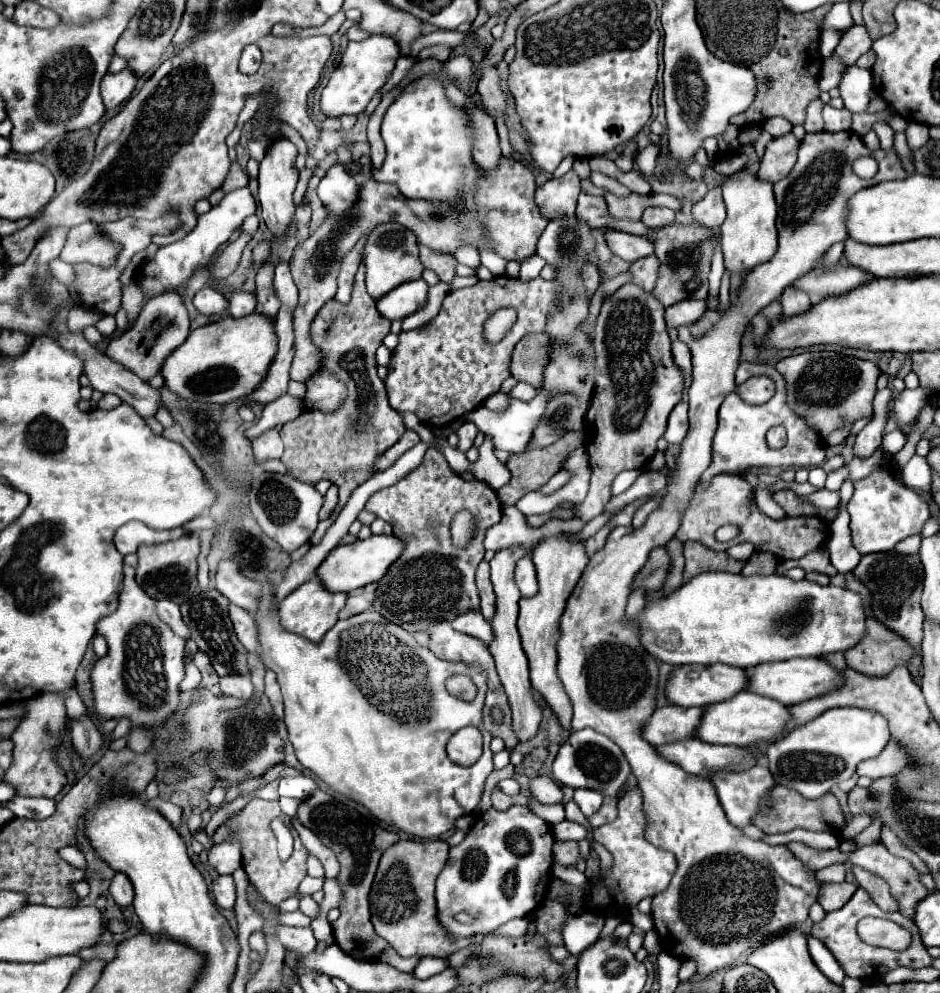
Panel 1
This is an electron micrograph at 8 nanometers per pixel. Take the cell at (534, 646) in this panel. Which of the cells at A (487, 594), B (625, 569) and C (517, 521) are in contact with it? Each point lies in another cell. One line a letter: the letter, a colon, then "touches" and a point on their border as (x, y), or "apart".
A: apart
B: touches (558, 641)
C: touches (544, 539)

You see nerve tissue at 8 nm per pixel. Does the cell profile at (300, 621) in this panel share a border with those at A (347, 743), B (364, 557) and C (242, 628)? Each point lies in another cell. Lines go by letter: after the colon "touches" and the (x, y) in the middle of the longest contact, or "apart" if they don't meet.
A: touches (299, 634)
B: touches (327, 588)
C: apart

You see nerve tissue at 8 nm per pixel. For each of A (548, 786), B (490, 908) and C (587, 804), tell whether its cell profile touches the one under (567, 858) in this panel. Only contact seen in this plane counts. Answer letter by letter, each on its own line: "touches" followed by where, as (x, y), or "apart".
A: apart
B: touches (551, 851)
C: apart

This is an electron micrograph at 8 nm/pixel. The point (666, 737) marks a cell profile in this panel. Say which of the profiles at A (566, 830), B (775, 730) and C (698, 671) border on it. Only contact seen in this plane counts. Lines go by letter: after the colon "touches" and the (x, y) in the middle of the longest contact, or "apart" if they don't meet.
A: apart
B: touches (699, 722)
C: touches (692, 707)

